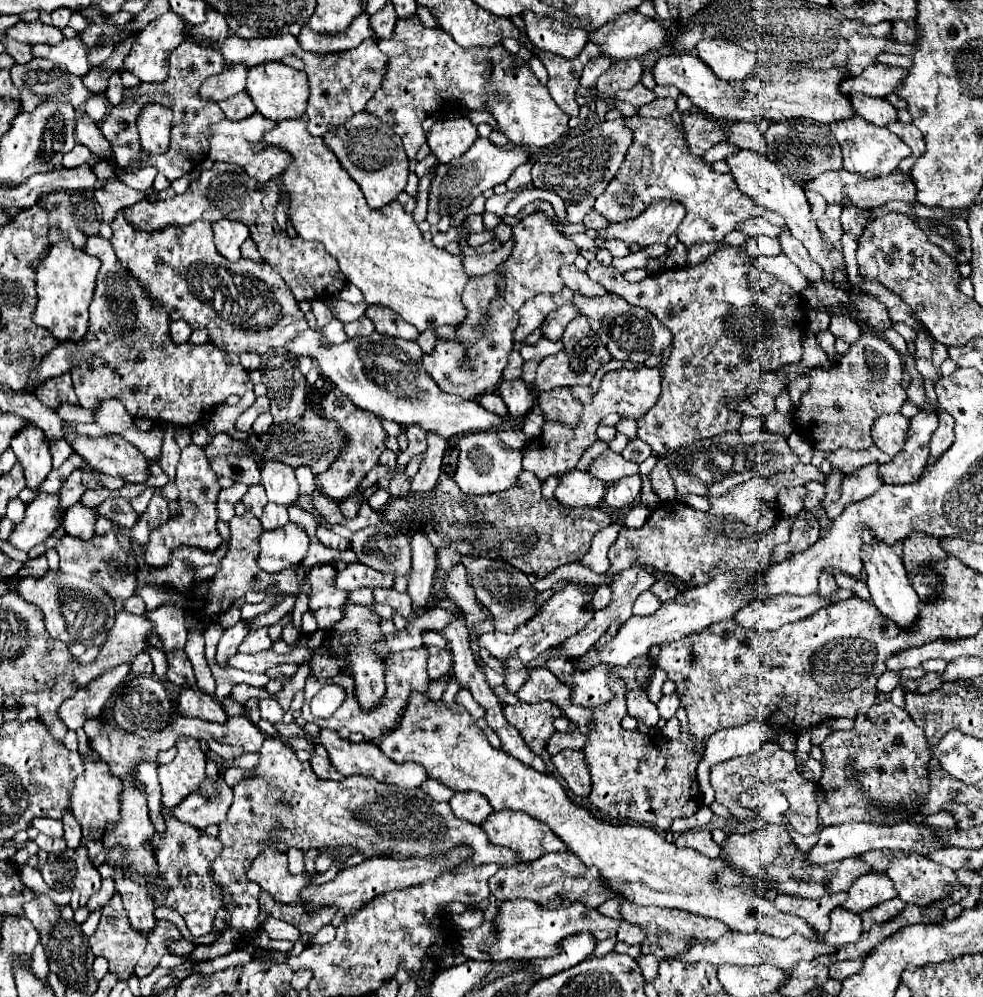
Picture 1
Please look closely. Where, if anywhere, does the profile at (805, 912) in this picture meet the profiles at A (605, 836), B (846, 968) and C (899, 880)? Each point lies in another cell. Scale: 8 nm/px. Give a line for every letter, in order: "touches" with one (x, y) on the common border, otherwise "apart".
A: touches (797, 916)
B: apart
C: apart

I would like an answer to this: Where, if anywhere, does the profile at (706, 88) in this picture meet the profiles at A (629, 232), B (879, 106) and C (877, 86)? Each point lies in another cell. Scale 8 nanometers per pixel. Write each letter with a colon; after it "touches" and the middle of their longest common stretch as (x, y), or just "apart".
A: apart
B: touches (852, 104)
C: touches (841, 88)

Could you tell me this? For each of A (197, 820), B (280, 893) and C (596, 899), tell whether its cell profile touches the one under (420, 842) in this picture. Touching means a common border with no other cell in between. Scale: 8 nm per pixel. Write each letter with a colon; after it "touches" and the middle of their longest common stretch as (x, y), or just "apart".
A: touches (229, 807)
B: touches (249, 867)
C: touches (512, 867)

